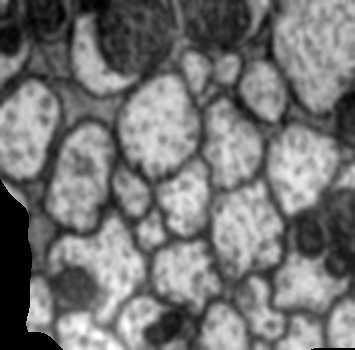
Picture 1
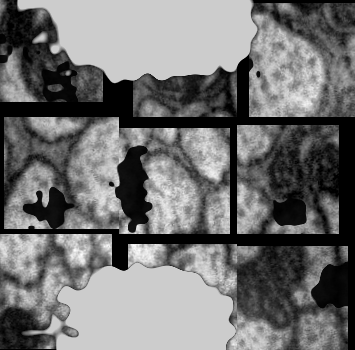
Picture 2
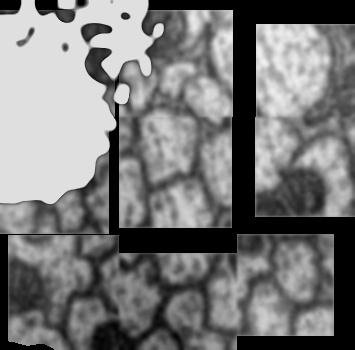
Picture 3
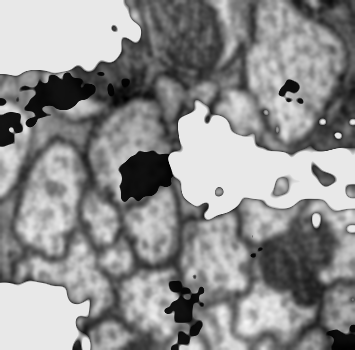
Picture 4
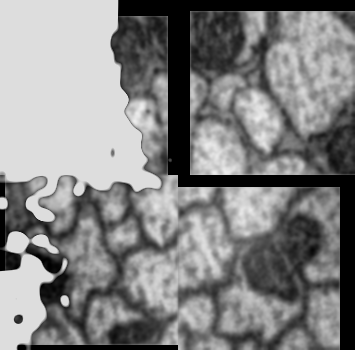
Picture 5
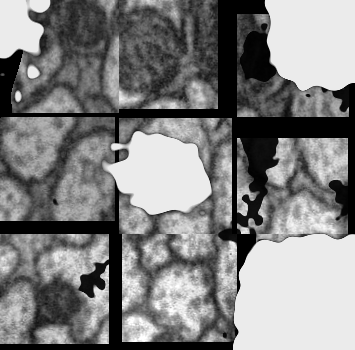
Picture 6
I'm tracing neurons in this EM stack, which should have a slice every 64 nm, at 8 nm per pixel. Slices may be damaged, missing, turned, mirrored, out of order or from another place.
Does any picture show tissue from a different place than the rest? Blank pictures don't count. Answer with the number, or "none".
none

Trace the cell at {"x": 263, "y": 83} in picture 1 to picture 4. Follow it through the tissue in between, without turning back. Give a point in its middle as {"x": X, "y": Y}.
{"x": 239, "y": 123}

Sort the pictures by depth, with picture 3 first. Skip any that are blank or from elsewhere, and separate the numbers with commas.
3, 5, 2, 4, 1, 6

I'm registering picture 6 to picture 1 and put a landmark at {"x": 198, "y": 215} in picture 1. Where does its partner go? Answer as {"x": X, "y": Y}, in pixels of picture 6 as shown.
{"x": 203, "y": 241}

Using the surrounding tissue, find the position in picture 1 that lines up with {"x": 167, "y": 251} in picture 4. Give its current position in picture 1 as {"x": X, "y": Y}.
{"x": 198, "y": 223}

